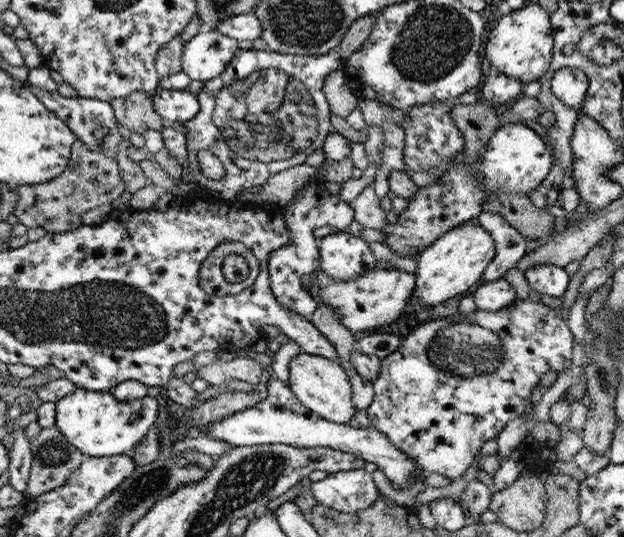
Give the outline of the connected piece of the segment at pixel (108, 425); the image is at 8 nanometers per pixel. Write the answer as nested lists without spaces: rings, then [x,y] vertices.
[[[76,389],[56,402],[55,426],[84,455],[108,456],[127,454],[133,450],[155,425],[158,402],[148,395],[134,401],[122,401],[113,391]]]

